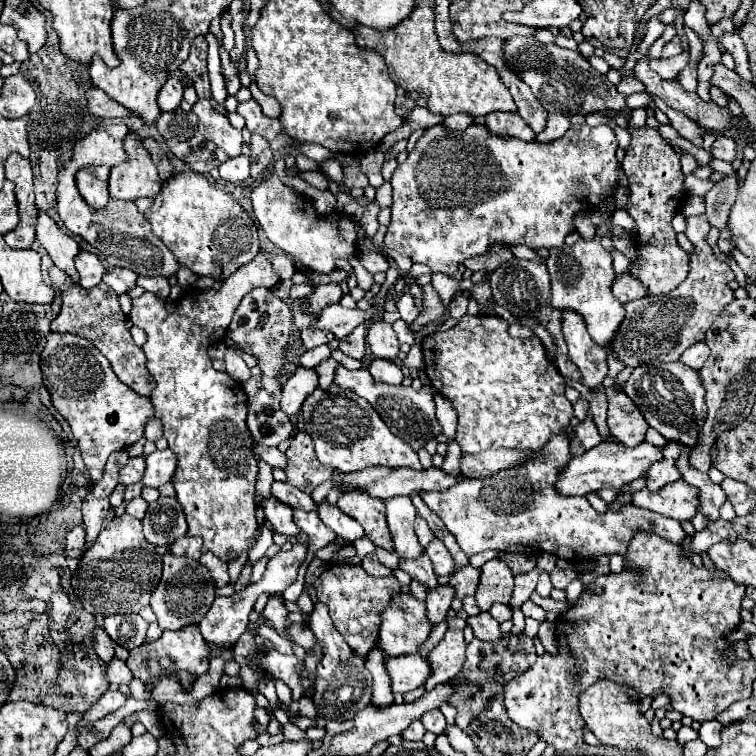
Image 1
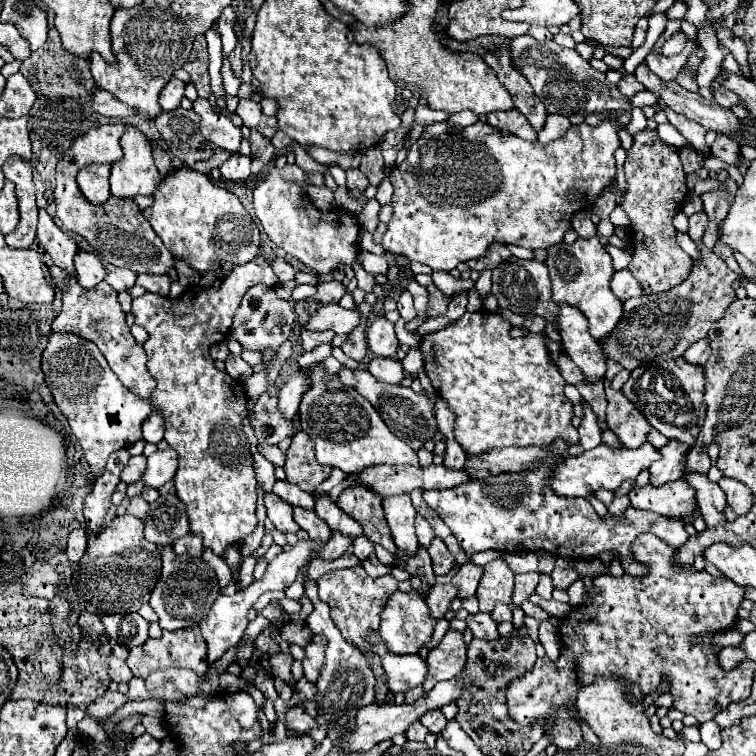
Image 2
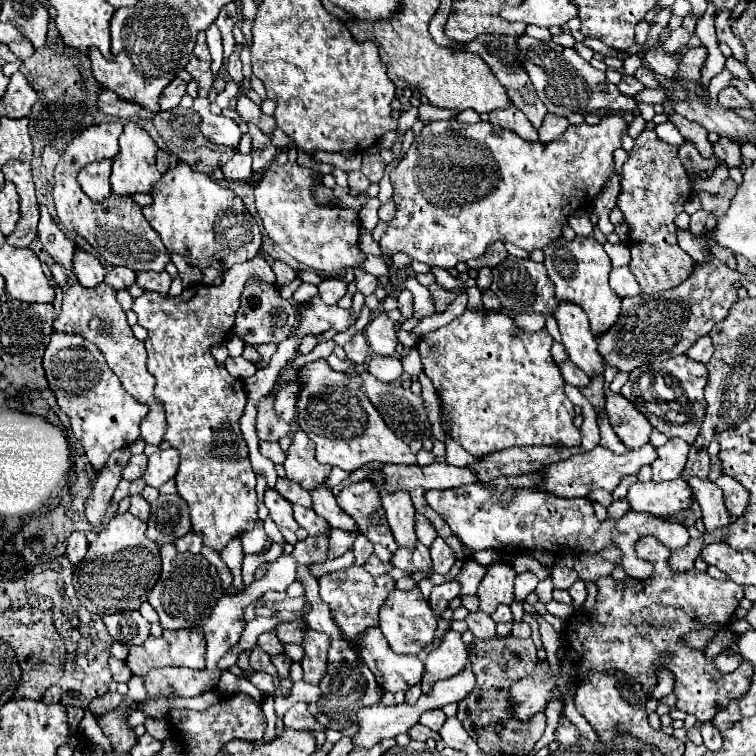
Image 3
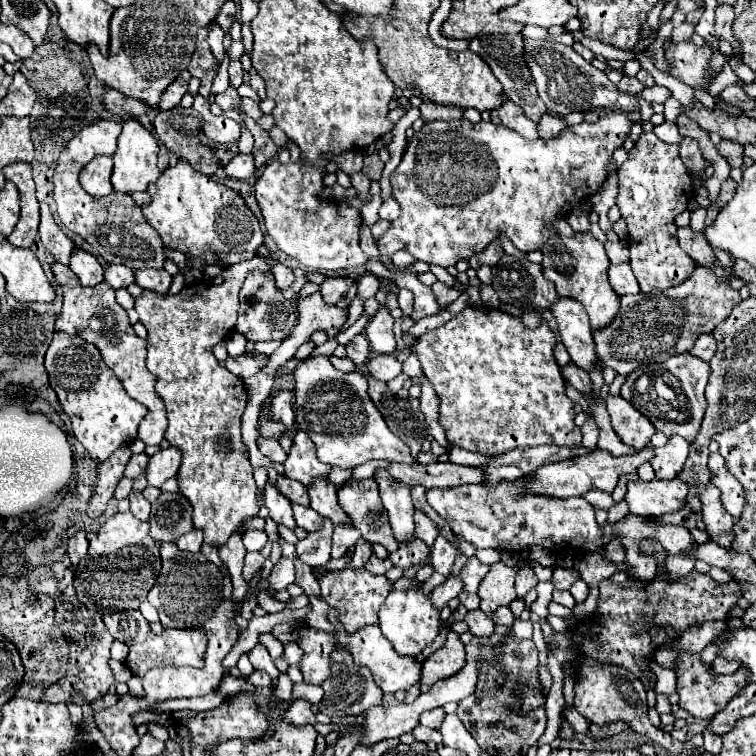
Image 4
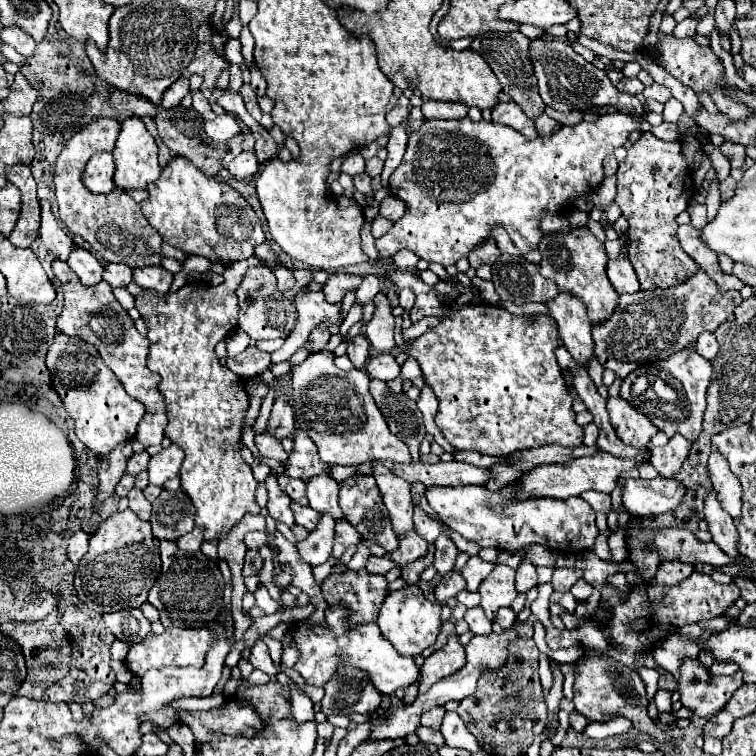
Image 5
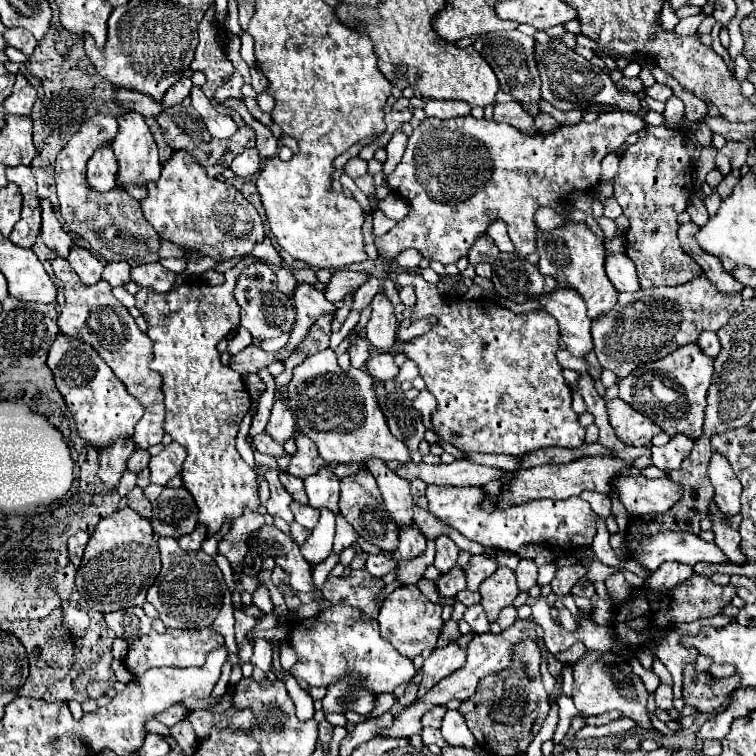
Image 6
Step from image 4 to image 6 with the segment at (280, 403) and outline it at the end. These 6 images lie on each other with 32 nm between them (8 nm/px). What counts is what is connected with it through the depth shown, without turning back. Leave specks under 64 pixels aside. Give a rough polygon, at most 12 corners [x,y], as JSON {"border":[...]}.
{"border":[[284,398],[274,402],[266,432],[280,444],[296,432]]}

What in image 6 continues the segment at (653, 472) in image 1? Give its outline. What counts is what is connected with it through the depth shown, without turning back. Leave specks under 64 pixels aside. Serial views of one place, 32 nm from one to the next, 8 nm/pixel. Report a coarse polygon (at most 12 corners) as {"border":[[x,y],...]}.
{"border":[[676,434],[662,448],[652,446],[652,464],[668,476],[680,468],[694,440]]}

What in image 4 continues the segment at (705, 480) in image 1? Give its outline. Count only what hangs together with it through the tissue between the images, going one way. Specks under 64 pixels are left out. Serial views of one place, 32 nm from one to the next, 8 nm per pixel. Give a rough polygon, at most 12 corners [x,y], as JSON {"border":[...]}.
{"border":[[696,482],[706,532],[732,548],[732,516],[716,486]]}

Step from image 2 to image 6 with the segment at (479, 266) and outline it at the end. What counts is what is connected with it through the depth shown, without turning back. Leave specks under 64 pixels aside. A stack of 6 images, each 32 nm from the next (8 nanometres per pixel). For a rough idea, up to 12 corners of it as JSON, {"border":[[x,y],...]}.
{"border":[[488,236],[468,252],[472,266],[493,264],[500,251]]}

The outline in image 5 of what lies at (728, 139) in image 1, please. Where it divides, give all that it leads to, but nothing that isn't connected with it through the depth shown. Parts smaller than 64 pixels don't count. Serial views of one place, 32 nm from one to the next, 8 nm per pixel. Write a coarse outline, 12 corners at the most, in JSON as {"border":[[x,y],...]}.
{"border":[[724,142],[720,152],[730,160],[732,168],[744,166],[744,146]]}

